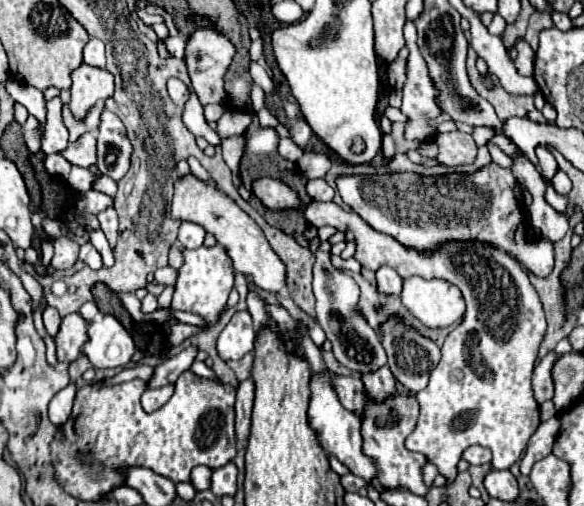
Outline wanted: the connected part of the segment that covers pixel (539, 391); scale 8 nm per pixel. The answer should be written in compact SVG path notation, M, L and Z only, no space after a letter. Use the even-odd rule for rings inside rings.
M548 352L548 354L540 360L540 364L534 368L532 386L534 386L534 398L536 398L536 402L552 400L552 396L554 396L552 368L554 368L554 364L556 364L558 358L560 358L560 354L556 354L556 352Z

